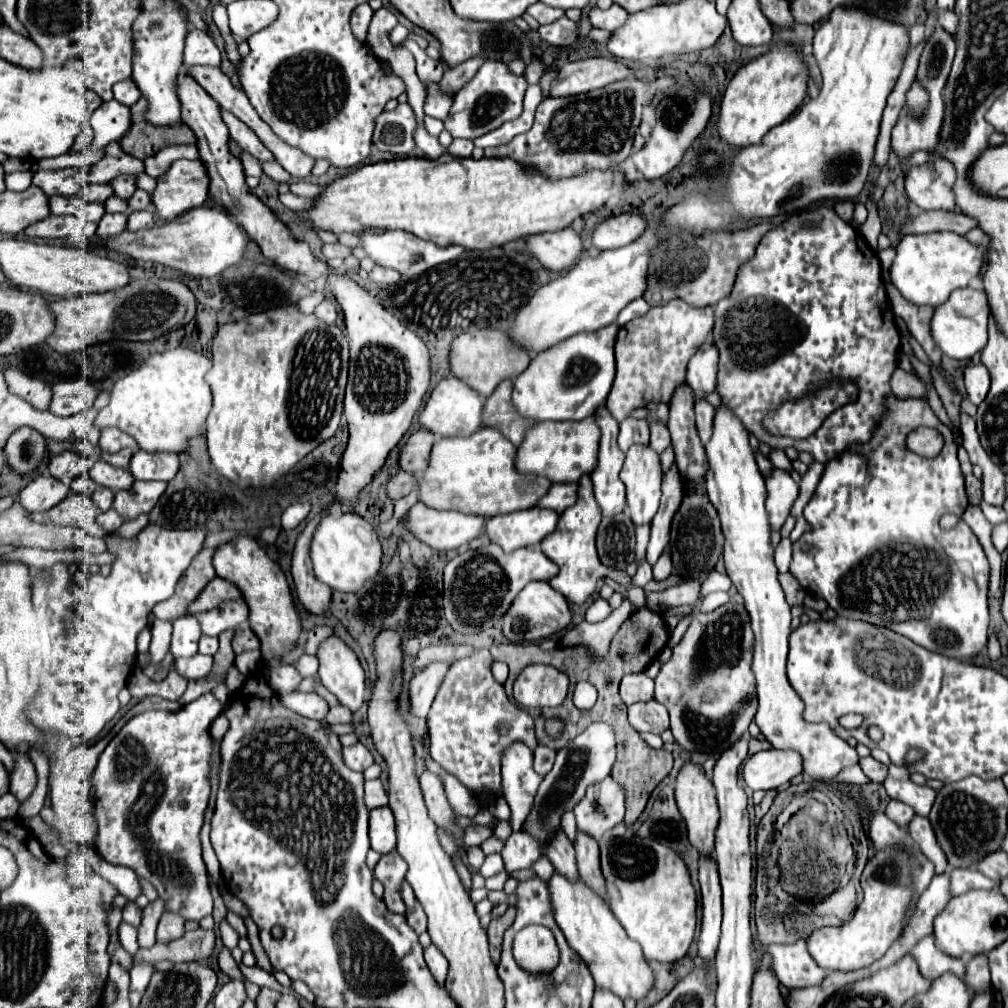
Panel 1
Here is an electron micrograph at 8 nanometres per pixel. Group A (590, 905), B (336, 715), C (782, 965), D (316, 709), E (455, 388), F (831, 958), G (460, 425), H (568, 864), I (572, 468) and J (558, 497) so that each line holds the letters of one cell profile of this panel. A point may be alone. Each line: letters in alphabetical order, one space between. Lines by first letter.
A
B
C
D
E G
F
H
I
J

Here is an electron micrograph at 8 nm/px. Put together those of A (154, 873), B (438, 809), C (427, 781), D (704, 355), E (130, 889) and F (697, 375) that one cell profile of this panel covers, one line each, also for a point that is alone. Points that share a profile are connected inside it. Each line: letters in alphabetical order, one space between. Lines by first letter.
A
B C
D F
E

